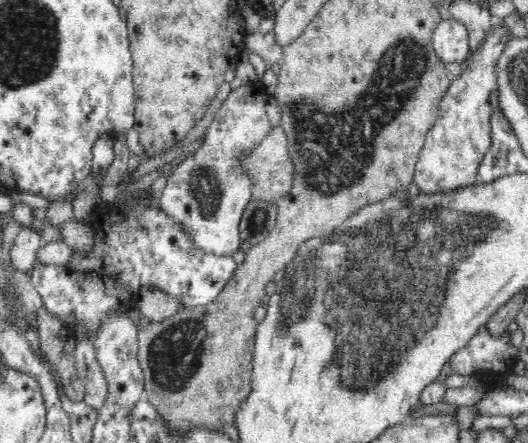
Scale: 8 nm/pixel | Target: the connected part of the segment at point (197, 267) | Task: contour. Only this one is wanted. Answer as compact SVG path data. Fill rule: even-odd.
M142 187L140 190L132 192L122 192L120 198L112 200L112 202L98 202L94 206L94 209L86 218L85 222L93 230L93 242L91 247L87 251L81 251L80 249L72 249L72 254L70 254L70 260L66 264L60 264L60 266L54 266L52 264L42 266L40 269L34 269L31 271L31 282L34 288L38 292L40 298L42 298L42 303L44 309L46 309L54 318L56 318L64 326L72 328L74 332L76 330L86 331L86 335L90 335L92 340L95 340L99 331L105 325L105 322L111 315L121 317L122 314L126 314L128 310L136 307L136 302L138 302L140 294L146 290L159 291L160 293L170 296L174 301L180 303L180 309L195 309L201 308L202 306L207 306L213 304L219 298L219 295L224 292L226 286L230 283L230 280L234 277L236 270L238 269L238 264L234 261L231 255L216 255L206 252L206 250L194 245L194 241L190 238L190 235L186 233L184 227L180 223L174 221L172 217L162 207L160 203L158 204L158 193L150 189L150 187Z

